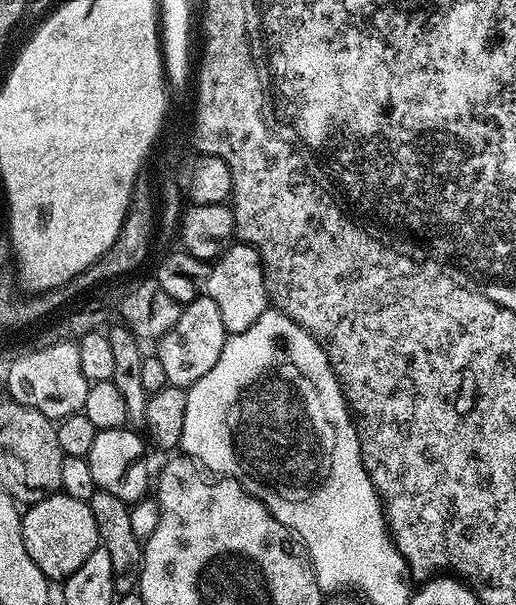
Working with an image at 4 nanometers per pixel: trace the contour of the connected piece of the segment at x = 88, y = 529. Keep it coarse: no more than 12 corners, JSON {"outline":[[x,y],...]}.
{"outline":[[56,494],[21,519],[48,581],[69,579],[100,547],[88,501]]}

